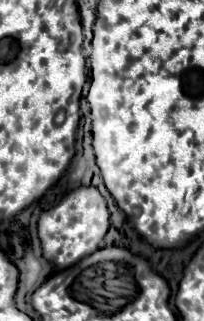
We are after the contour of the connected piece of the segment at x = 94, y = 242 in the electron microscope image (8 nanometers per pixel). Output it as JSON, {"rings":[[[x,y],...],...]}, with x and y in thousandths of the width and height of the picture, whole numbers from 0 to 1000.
{"rings":[[[466,579],[368,586],[279,642],[201,667],[181,710],[211,766],[211,798],[289,841],[338,835],[426,791],[456,791],[485,773],[485,754],[505,748],[515,723],[534,717],[534,654],[515,617]]]}

